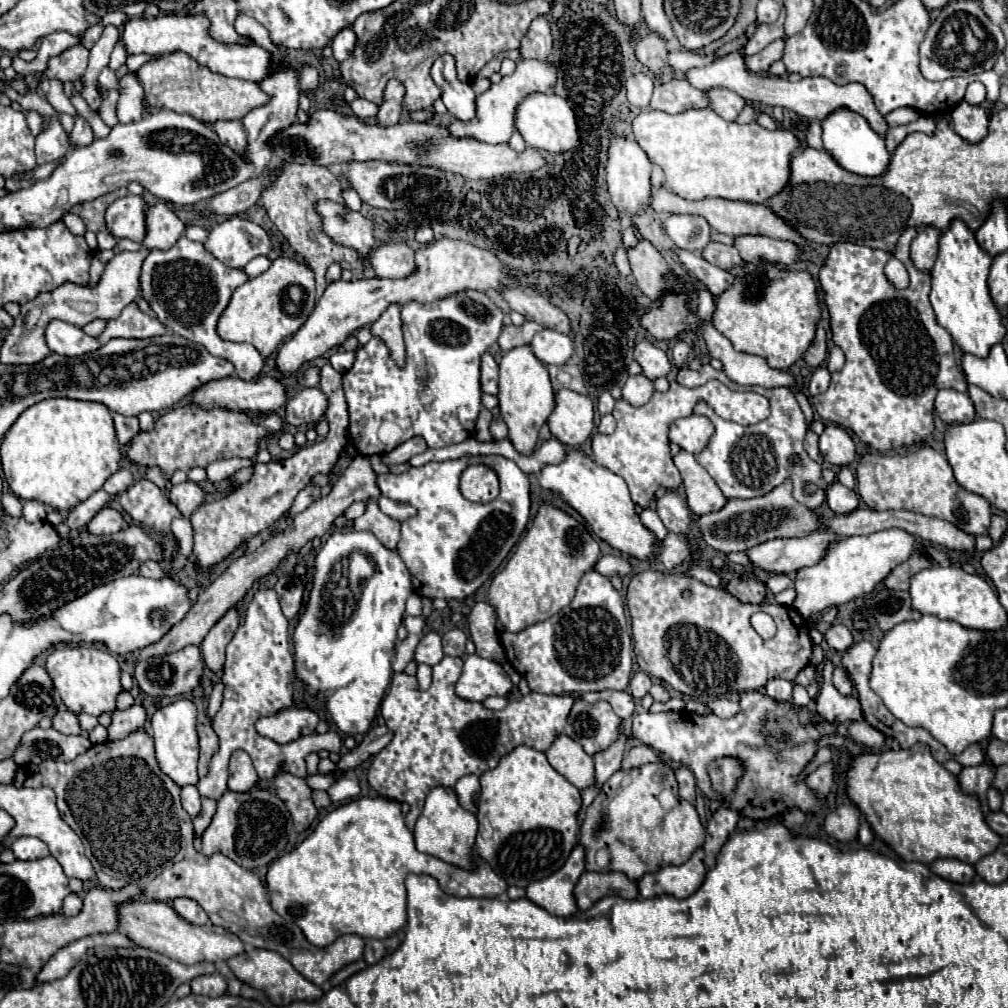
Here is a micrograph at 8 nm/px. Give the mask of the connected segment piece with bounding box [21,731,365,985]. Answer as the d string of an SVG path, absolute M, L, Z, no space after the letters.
M135 731L121 741L105 741L101 745L93 745L89 751L69 763L43 761L41 765L27 765L23 771L23 787L51 787L57 793L57 805L63 807L61 813L65 813L65 805L69 807L75 823L81 829L85 855L91 861L101 887L117 891L125 885L135 885L141 889L143 897L153 901L169 901L175 897L195 899L207 911L213 925L235 933L245 945L277 951L315 985L325 983L341 967L363 957L365 939L359 935L341 935L333 945L323 949L309 945L297 925L285 921L269 907L265 885L253 871L243 869L223 853L205 857L195 851L191 817L185 813L179 801L181 787L165 777L165 773L161 773L153 753L153 739L145 731Z

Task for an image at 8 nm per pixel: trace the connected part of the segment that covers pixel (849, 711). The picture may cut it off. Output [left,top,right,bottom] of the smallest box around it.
[817,659,861,723]

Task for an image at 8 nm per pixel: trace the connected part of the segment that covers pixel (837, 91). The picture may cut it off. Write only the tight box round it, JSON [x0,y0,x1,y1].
[687,53,889,137]

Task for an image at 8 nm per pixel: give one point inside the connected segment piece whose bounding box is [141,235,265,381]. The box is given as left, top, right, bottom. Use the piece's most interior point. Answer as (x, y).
(189, 288)

